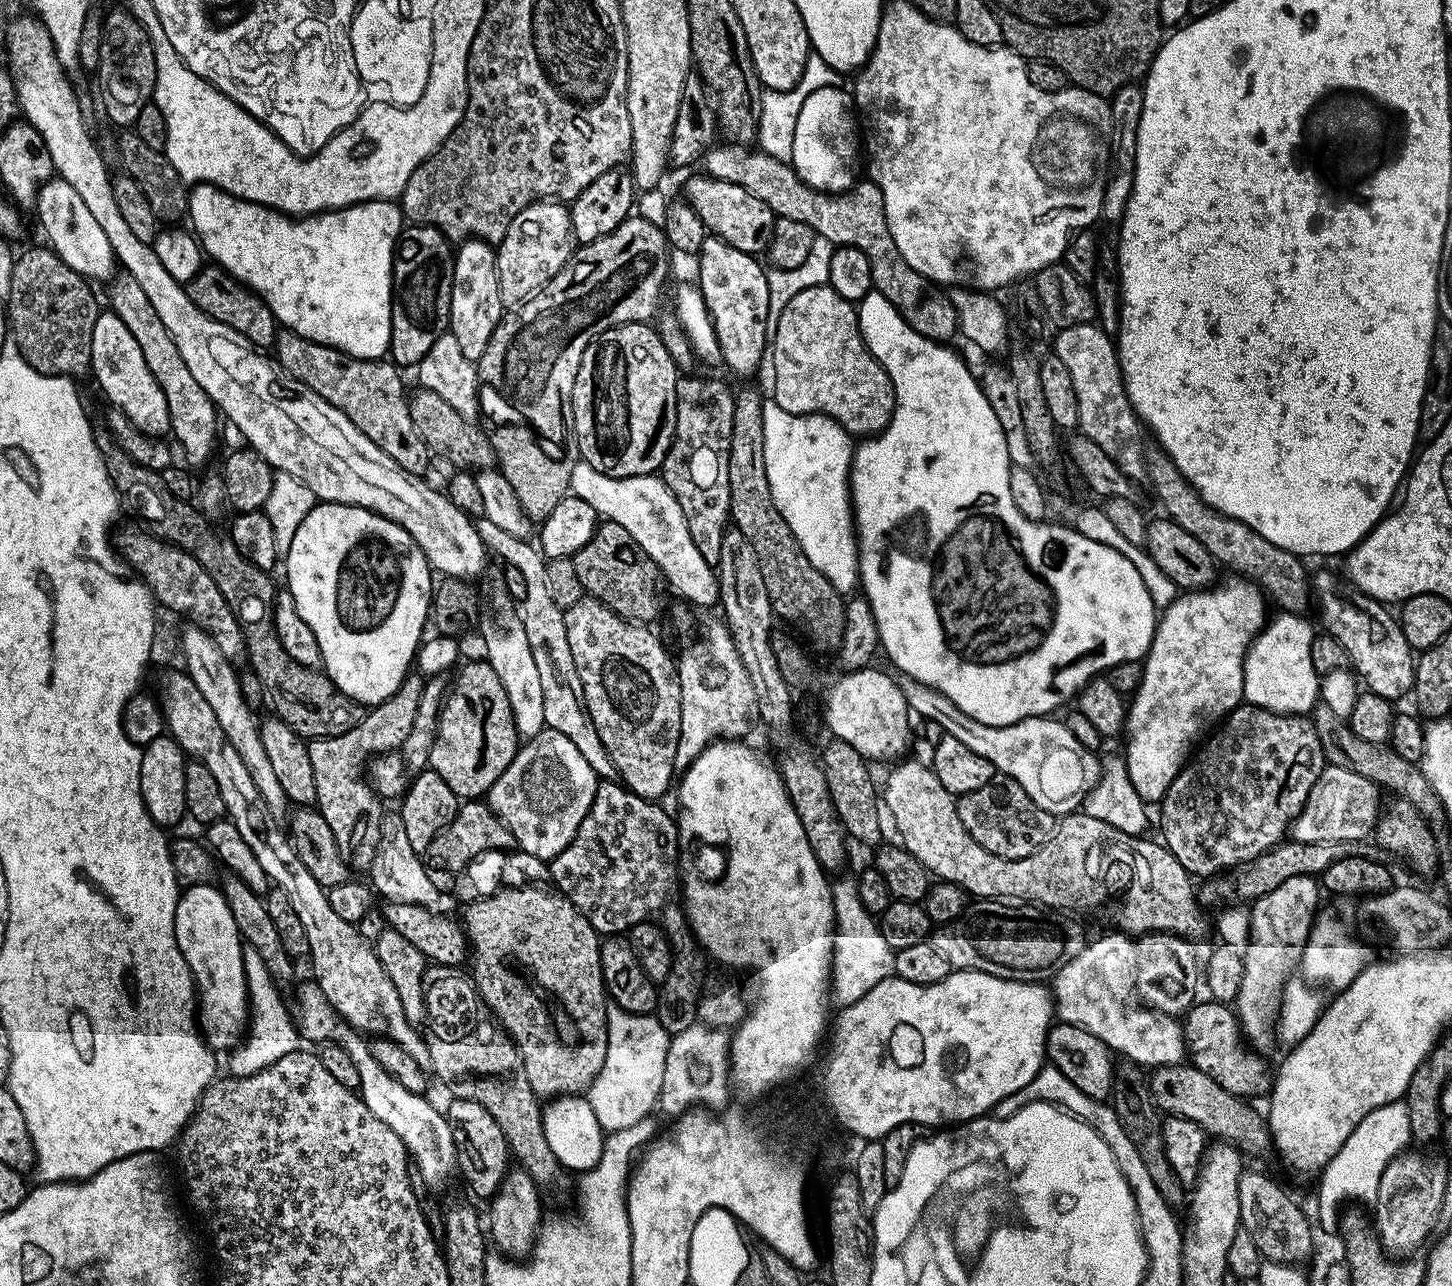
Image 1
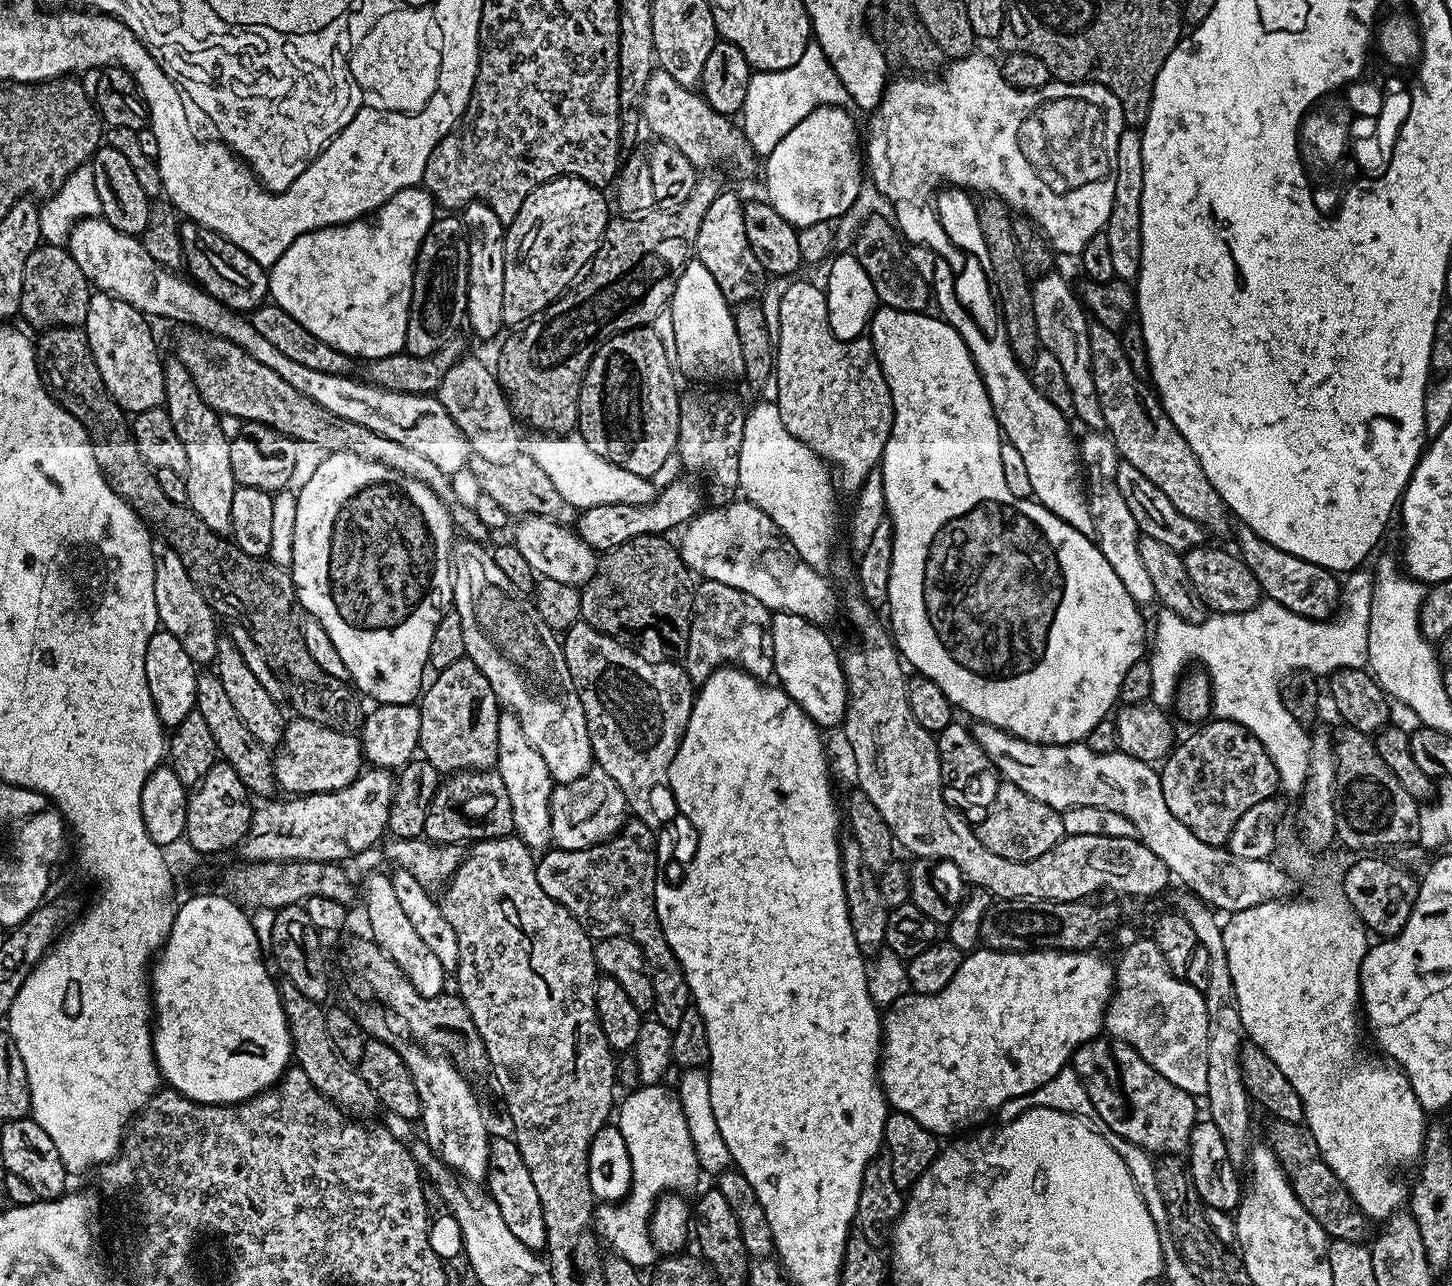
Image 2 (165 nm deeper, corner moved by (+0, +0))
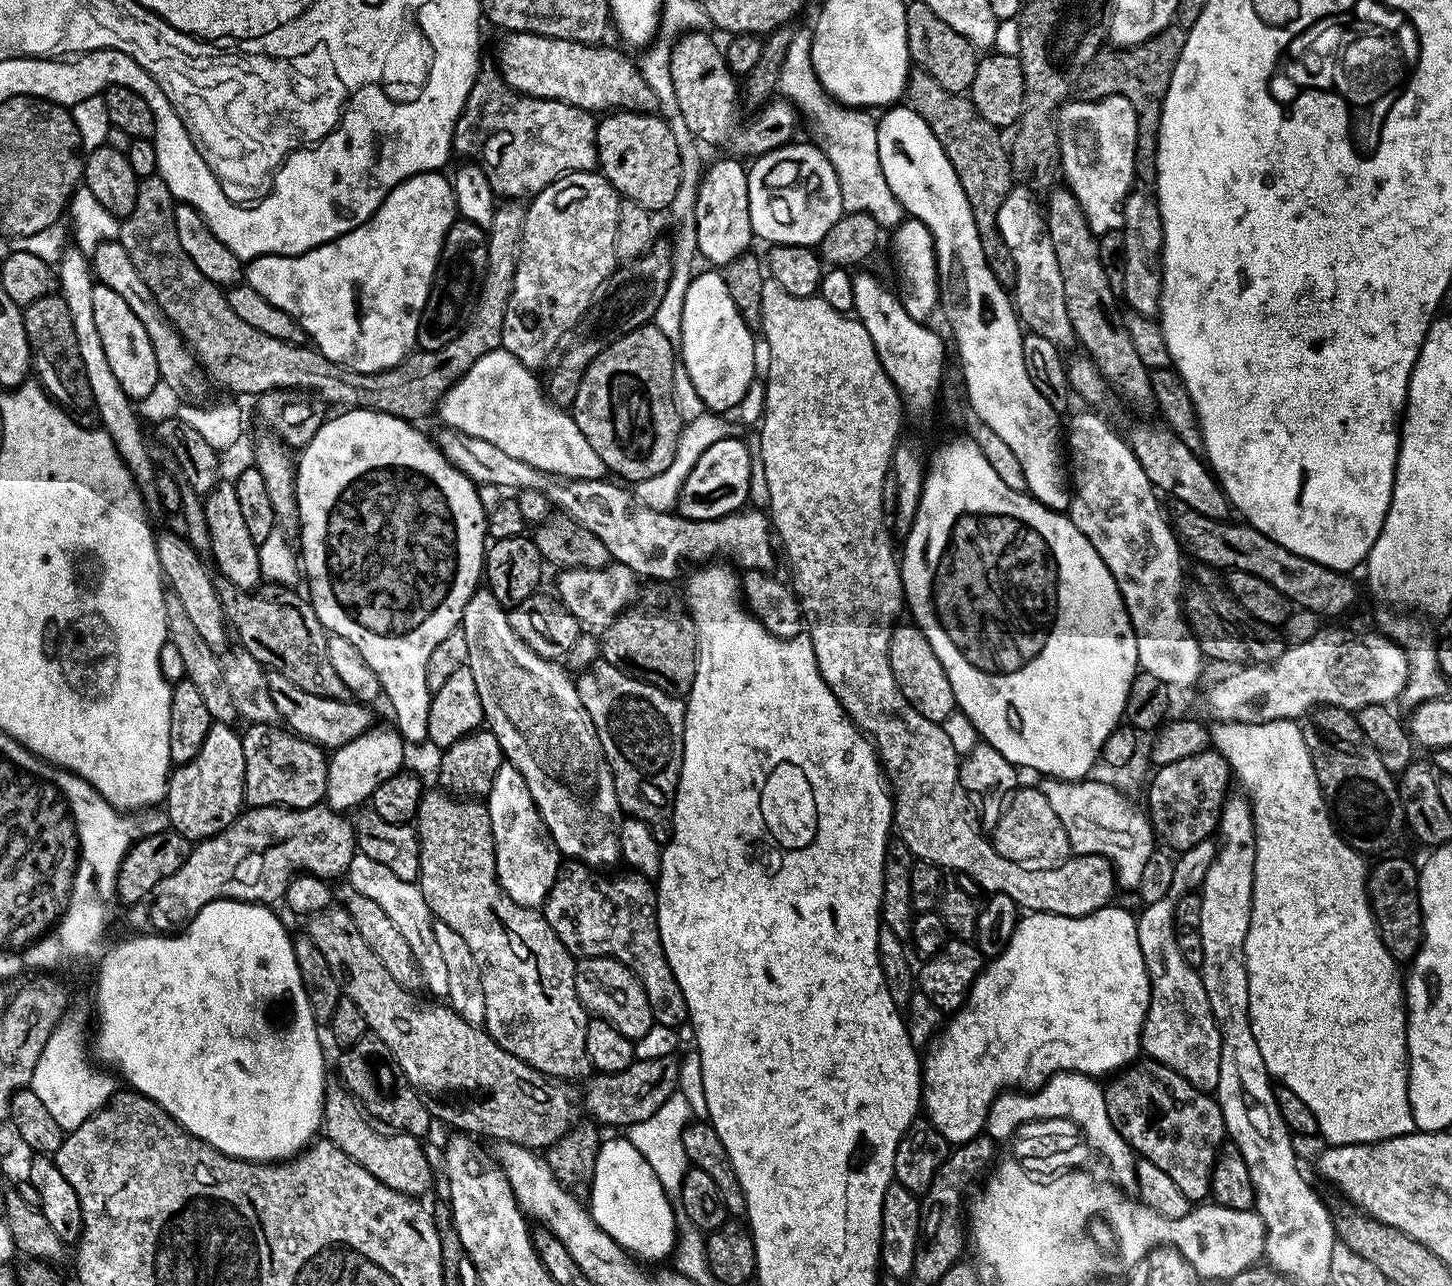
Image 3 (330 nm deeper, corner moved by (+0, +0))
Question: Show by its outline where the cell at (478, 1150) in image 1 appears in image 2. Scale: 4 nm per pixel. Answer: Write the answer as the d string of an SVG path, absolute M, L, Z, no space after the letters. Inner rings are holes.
M493 1135L488 1141L488 1174L486 1185L491 1203L498 1206L498 1214L502 1214L502 1222L522 1246L540 1250L547 1245L544 1219L542 1218L542 1202L538 1202L538 1189L534 1186L534 1178L530 1178L530 1170L526 1170L526 1162L522 1162L522 1154L518 1150L515 1139Z

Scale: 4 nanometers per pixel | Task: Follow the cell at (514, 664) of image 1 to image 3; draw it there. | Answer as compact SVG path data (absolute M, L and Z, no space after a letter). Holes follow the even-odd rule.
M507 762L500 765L494 774L494 786L490 786L486 797L490 814L491 834L495 846L496 879L504 893L524 908L541 907L562 865L562 857L551 844L534 798L514 765Z

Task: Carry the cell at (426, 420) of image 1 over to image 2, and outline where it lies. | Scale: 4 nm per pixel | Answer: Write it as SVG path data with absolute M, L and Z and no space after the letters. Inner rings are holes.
M521 454L509 465L498 465L486 461L482 457L475 457L470 467L474 478L478 478L481 493L491 496L508 512L509 517L523 518L525 516L545 516L547 520L555 520L558 524L571 525L575 521L578 510L573 504L568 504L558 494L554 482L546 475L546 470L534 462L531 454Z

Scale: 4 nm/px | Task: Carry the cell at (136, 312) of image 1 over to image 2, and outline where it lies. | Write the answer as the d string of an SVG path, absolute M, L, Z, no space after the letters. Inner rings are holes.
M175 358L169 359L164 365L164 403L163 407L168 409L170 422L174 422L174 431L178 433L178 439L182 441L183 448L186 449L186 466L188 471L184 477L186 490L188 491L188 507L210 526L210 530L221 534L228 534L232 531L230 516L230 506L234 503L234 490L238 487L234 478L234 469L230 466L230 436L224 433L221 417L213 408L209 406L198 394L186 366Z

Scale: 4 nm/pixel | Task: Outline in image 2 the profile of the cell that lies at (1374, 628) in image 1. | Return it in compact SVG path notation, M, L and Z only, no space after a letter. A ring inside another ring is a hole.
M1240 526L1237 529L1236 540L1240 543L1238 555L1246 562L1246 566L1250 566L1250 574L1258 578L1260 591L1267 599L1311 620L1331 617L1337 611L1342 600L1342 584L1327 568L1306 562L1294 554L1286 554L1286 550L1278 550L1278 546L1257 536L1252 528Z

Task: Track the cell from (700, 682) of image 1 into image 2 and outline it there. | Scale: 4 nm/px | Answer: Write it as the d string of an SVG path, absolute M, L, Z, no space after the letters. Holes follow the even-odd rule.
M701 579L694 594L688 655L682 660L693 685L703 684L712 672L725 666L742 668L757 680L767 681L773 675L771 627L772 613L758 598L734 590L734 586Z

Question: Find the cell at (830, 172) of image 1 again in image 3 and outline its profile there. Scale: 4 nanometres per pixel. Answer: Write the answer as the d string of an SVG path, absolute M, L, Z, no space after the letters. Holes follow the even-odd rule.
M812 142L783 144L780 148L755 157L748 168L748 193L750 194L750 222L753 237L769 240L769 245L797 244L798 246L816 246L820 239L845 215L842 191L839 190L838 174L834 166L824 156L822 150Z

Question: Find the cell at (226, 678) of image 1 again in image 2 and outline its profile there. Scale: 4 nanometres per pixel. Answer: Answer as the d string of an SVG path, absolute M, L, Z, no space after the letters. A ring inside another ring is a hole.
M153 539L152 553L154 554L154 602L158 606L159 627L178 638L195 665L211 665L216 659L218 642L221 638L221 633L216 632L217 613L212 611L206 598L202 598L198 586L190 582L190 574L186 574L186 566L182 566L182 558L174 554L174 550L164 539Z

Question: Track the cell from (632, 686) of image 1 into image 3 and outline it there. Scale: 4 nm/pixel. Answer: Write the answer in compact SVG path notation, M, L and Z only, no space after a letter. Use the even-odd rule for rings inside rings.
M602 658L579 673L576 689L608 760L621 809L650 826L665 823L672 815L684 757L685 701L610 666Z

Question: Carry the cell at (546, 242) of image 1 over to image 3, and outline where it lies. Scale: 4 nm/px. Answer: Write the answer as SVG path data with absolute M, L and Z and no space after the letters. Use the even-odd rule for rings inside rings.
M596 170L568 172L531 197L524 213L518 268L514 270L514 286L506 302L506 318L502 318L500 343L500 348L514 354L522 366L539 370L548 359L553 359L556 343L583 321L609 276L616 271L614 233L618 231L621 199L613 184Z

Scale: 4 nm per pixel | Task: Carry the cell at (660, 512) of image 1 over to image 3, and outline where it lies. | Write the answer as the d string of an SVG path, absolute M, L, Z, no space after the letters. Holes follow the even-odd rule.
M497 350L478 358L470 370L440 399L438 417L444 428L452 428L474 438L482 438L490 442L490 446L498 446L510 458L518 458L518 462L526 462L540 472L565 480L598 480L605 475L606 469L602 458L594 454L594 446L586 442L582 430L574 422L574 418L563 407L557 406L548 399L545 389L535 380L533 369L522 366L514 354Z

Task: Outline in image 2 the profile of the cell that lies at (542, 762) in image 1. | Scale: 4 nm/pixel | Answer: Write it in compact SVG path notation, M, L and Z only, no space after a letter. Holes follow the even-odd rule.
M598 766L593 767L585 779L557 787L553 791L551 805L551 843L557 849L566 851L593 847L600 841L612 838L625 825L626 813L629 811L628 803L624 800L622 790L618 790L614 778L607 776Z

